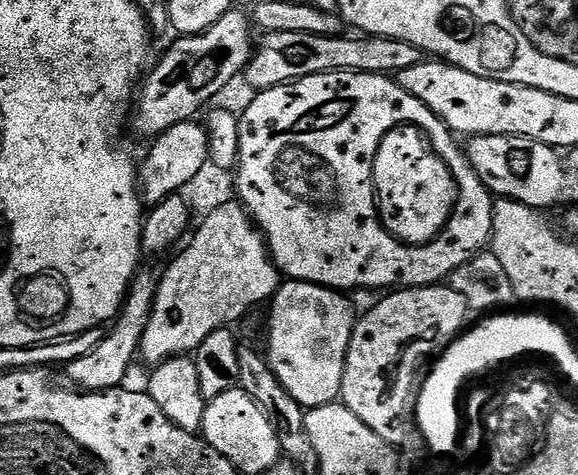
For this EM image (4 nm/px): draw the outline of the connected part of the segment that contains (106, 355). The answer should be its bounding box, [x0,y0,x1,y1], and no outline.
[65,271,157,393]

